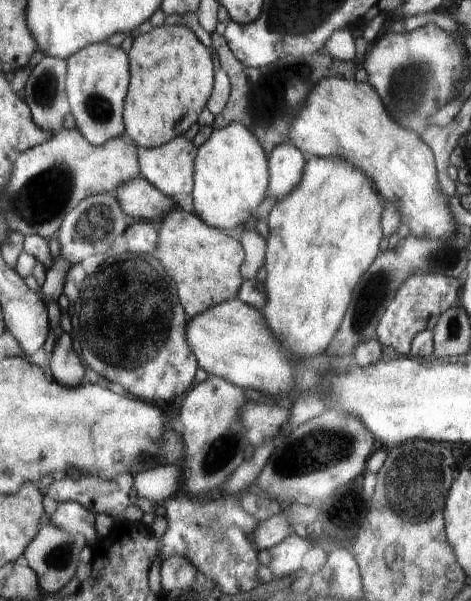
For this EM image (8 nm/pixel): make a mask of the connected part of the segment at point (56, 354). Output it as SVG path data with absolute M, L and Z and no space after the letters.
M63 333L51 352L50 369L55 380L67 387L85 382L85 364L79 356L70 333Z

